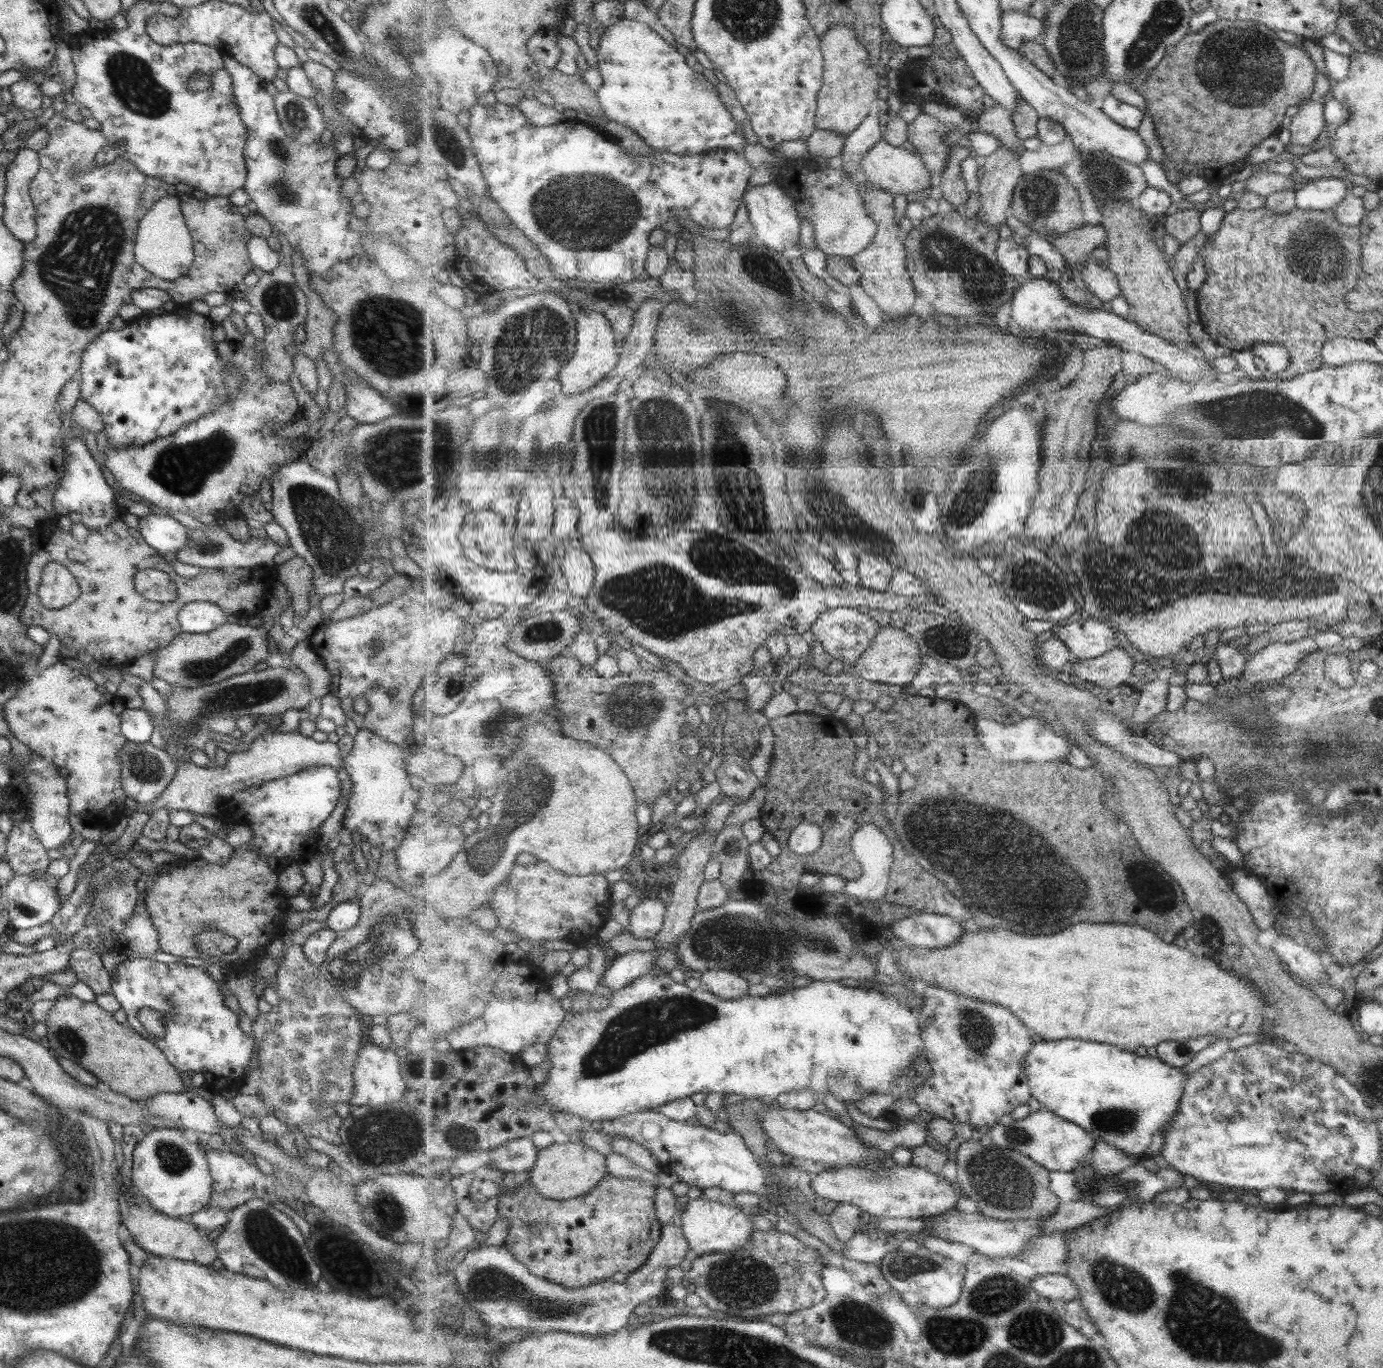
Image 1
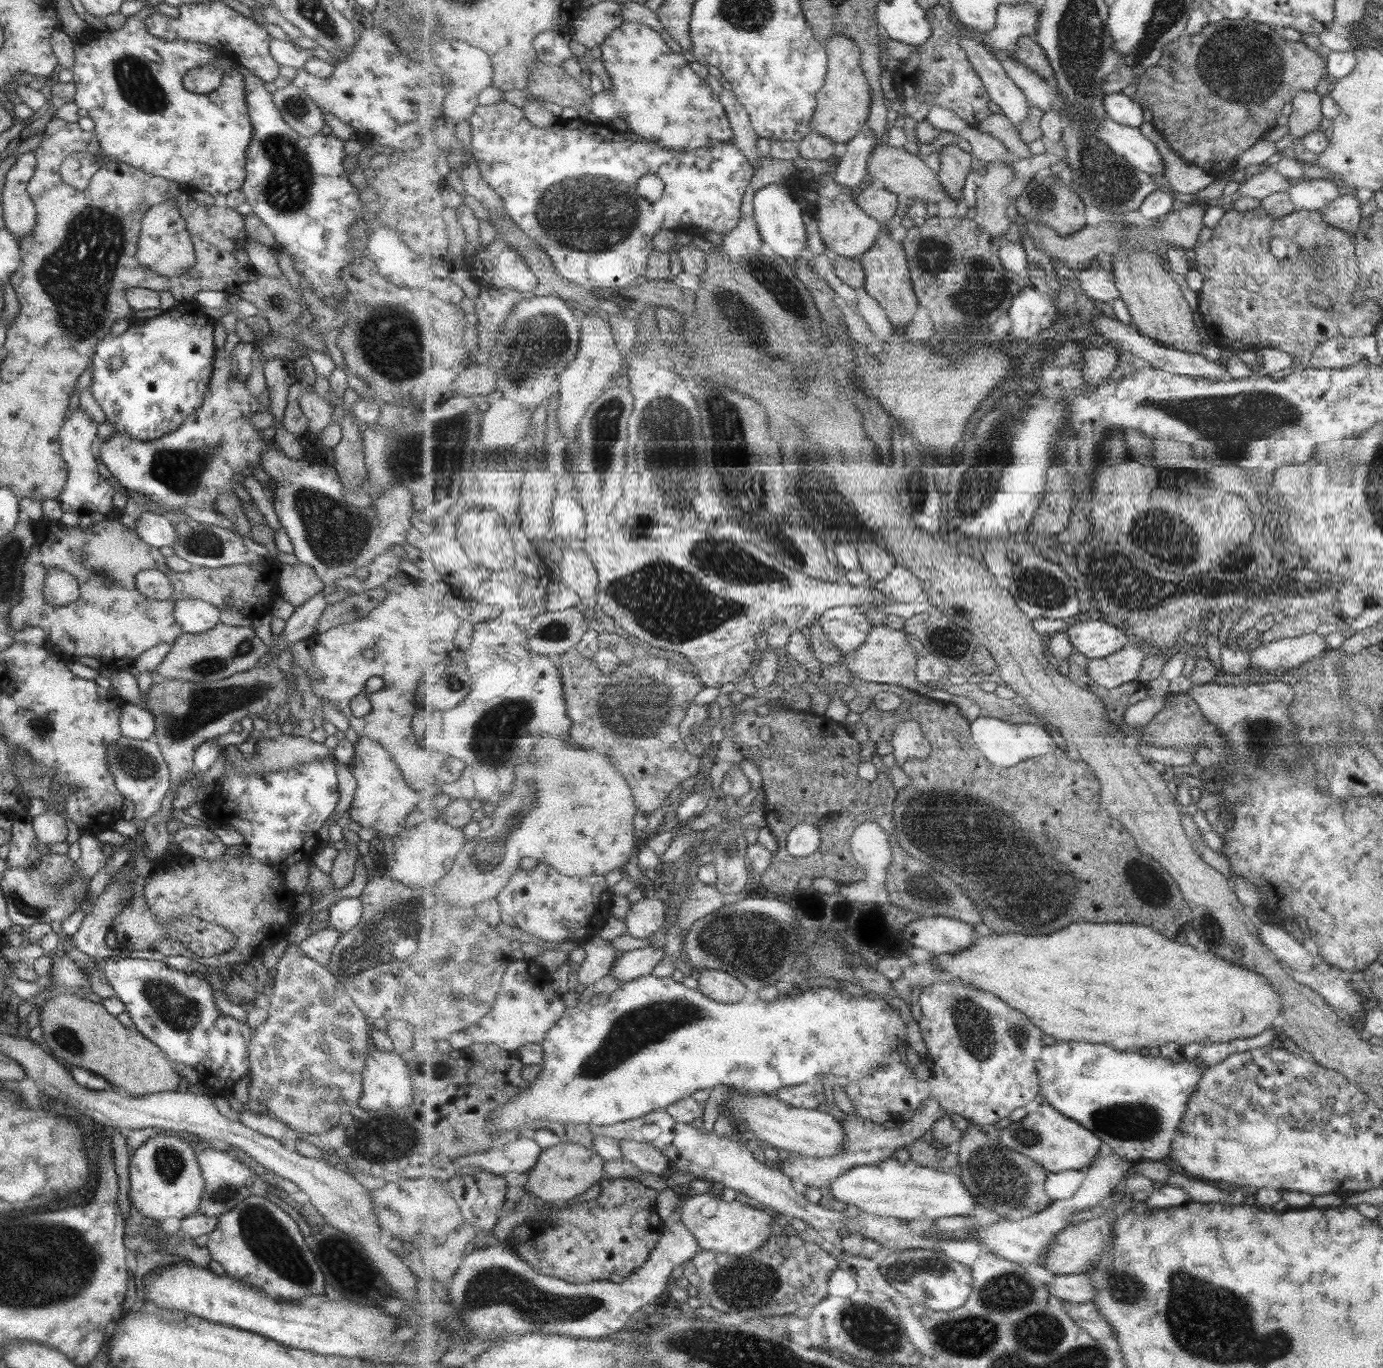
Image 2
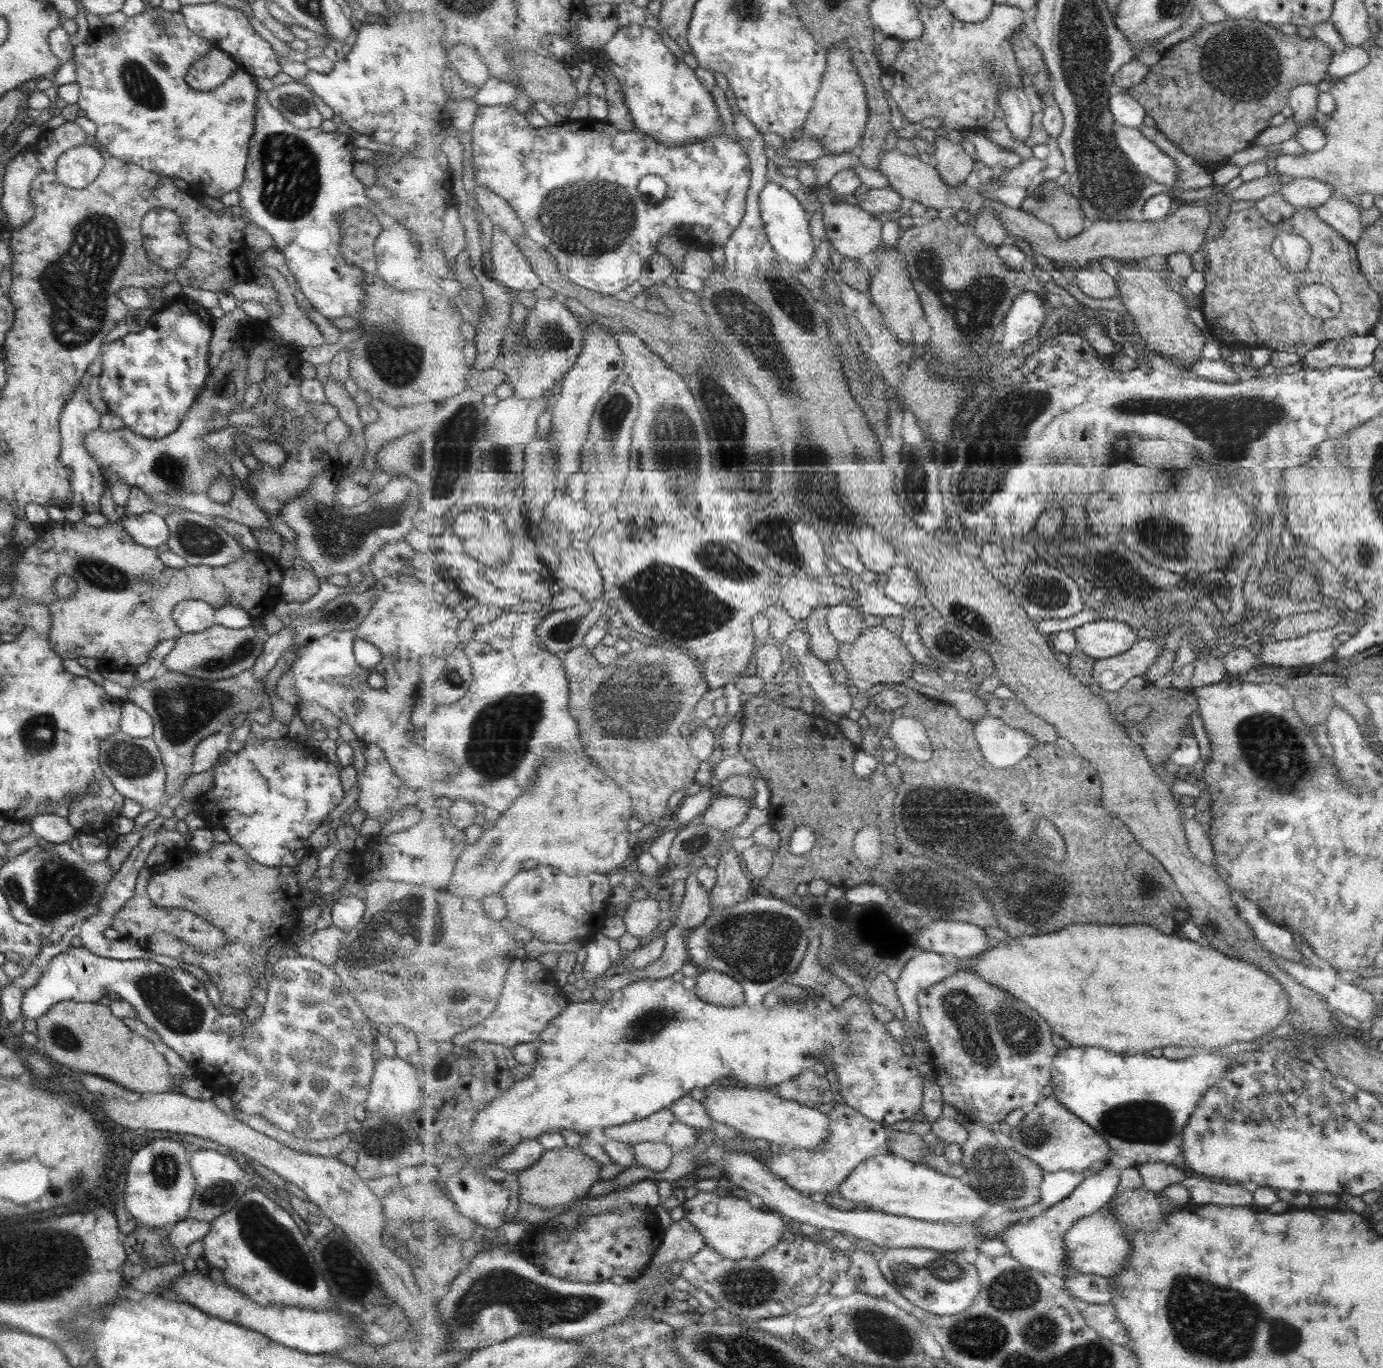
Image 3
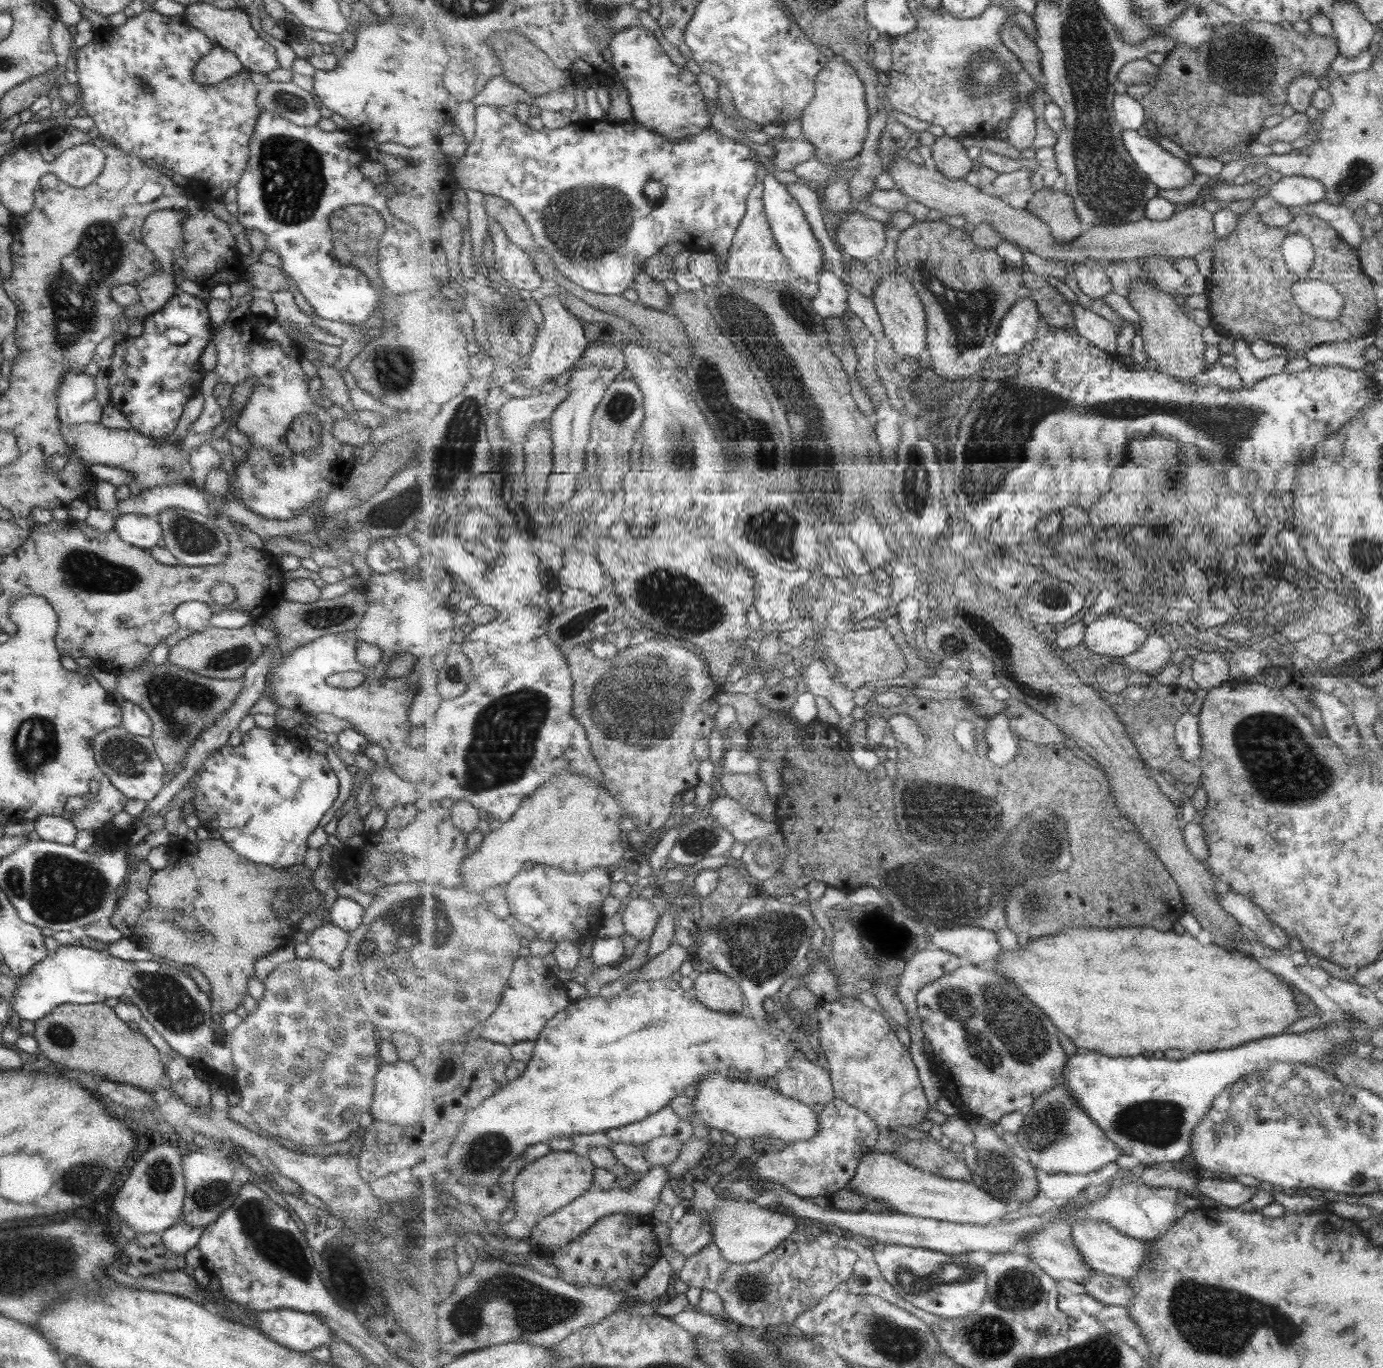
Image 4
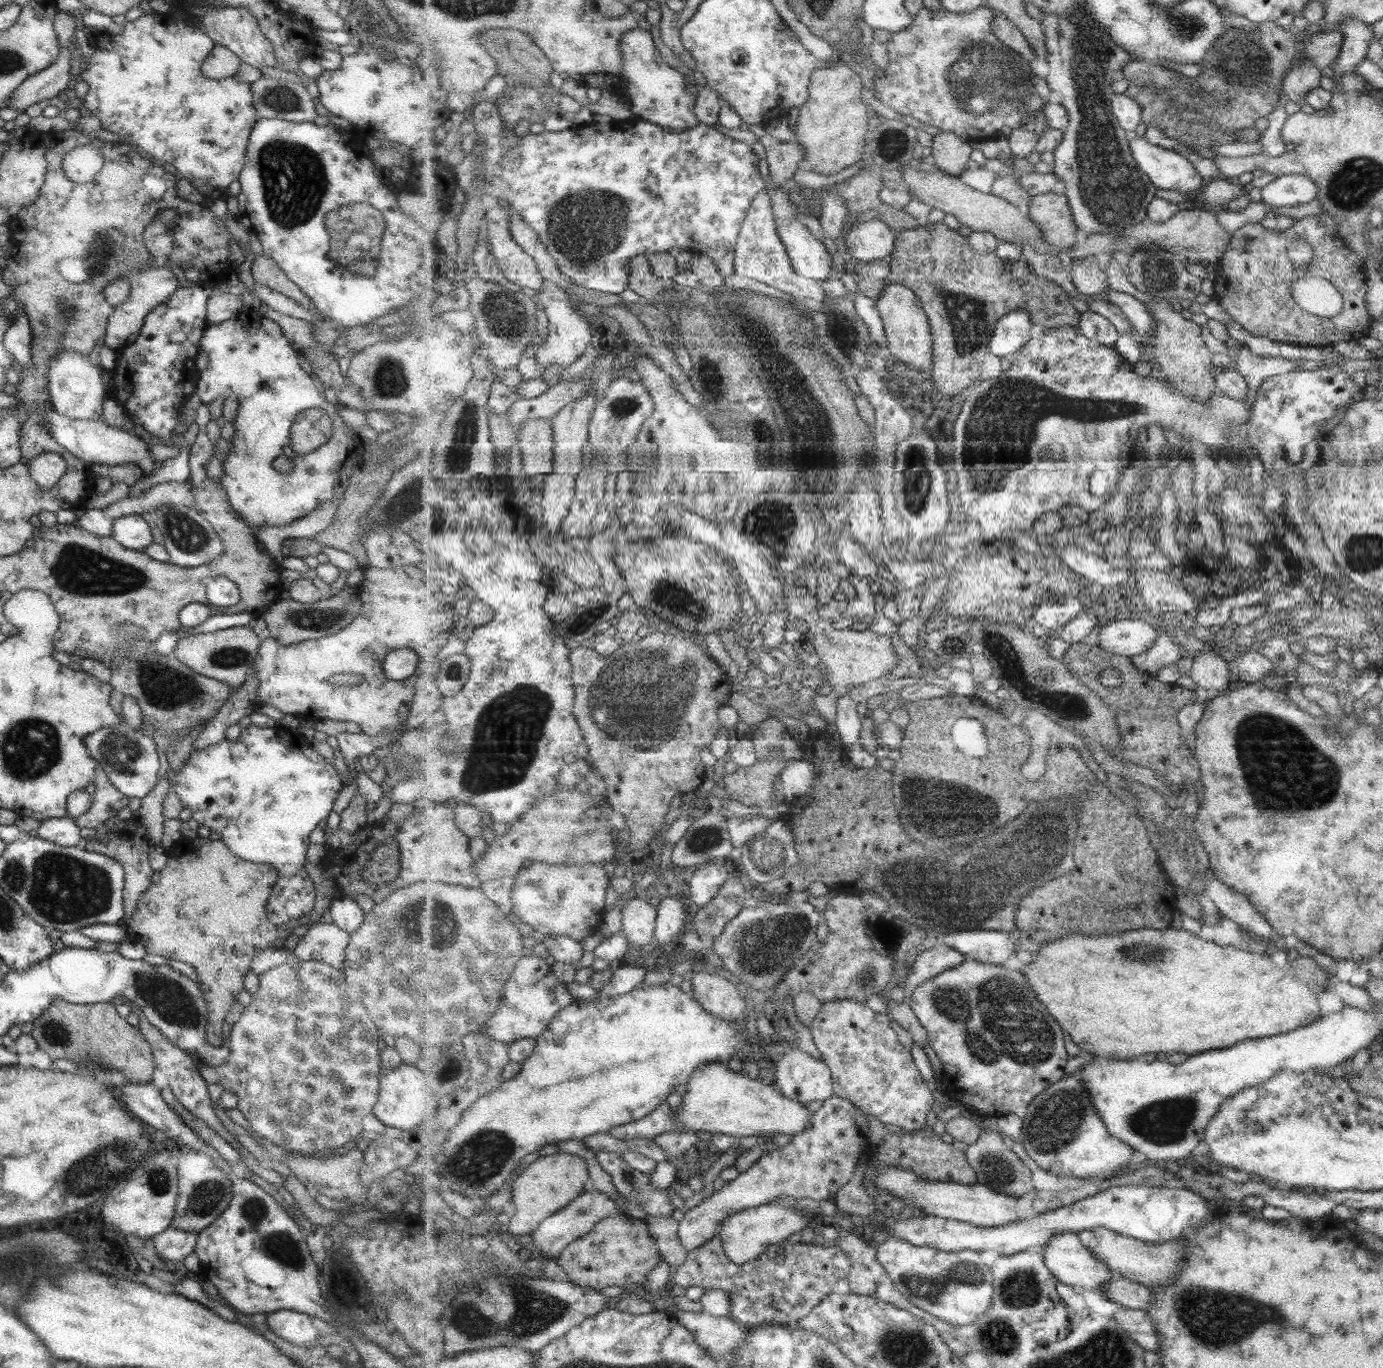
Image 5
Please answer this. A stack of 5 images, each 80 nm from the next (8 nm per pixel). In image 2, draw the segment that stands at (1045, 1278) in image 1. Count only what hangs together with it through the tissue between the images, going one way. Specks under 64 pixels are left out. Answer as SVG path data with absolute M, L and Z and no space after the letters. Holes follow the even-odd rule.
M1086 1273L1053 1274L1048 1284L1050 1293L1069 1302L1086 1303L1095 1298L1096 1286Z

